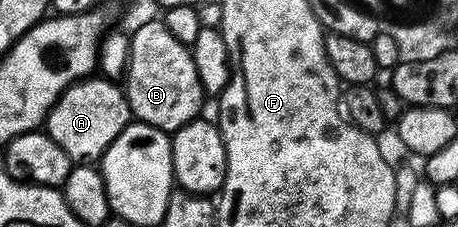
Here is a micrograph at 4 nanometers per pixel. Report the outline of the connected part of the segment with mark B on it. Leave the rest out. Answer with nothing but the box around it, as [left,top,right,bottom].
[125,19,205,133]

